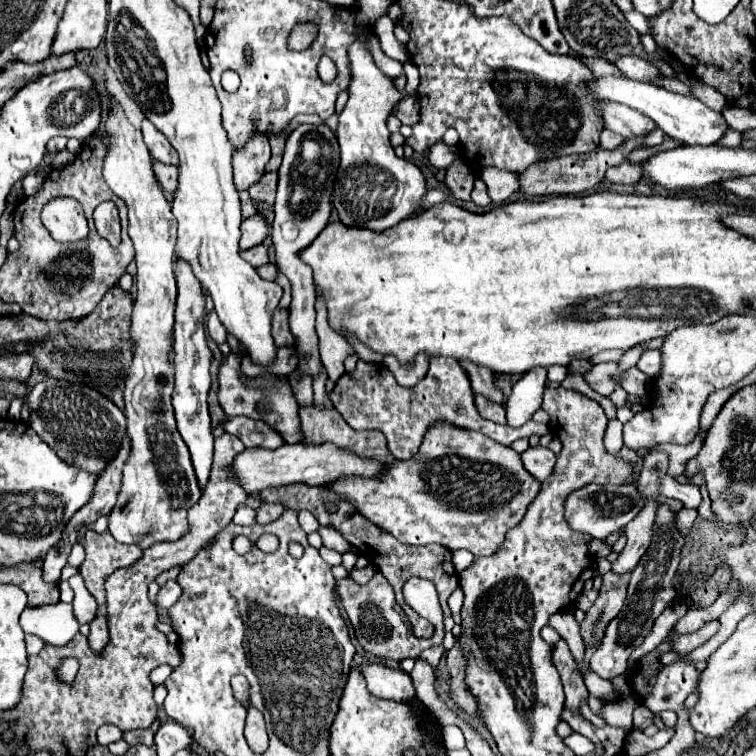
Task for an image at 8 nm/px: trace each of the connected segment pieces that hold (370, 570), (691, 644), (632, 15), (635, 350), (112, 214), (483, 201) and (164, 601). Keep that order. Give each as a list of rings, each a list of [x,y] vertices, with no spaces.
[[[367,565],[365,569],[353,569],[351,573],[349,573],[351,577],[353,577],[353,581],[357,581],[357,583],[367,583],[373,575],[375,575],[375,567],[371,567],[371,565]]]
[[[711,621],[711,623],[707,623],[703,629],[699,629],[699,631],[695,631],[695,633],[675,635],[675,637],[673,637],[673,643],[675,643],[675,645],[672,645],[672,650],[682,656],[687,655],[705,643],[709,637],[713,637],[713,635],[717,633],[717,629],[719,629],[719,621]]]
[[[629,11],[629,23],[635,27],[639,33],[647,33],[647,17],[639,15],[637,11]]]
[[[643,344],[636,345],[631,349],[627,350],[621,359],[619,359],[619,367],[623,369],[623,371],[627,371],[627,369],[631,369],[635,363],[639,360],[643,353]]]
[[[101,203],[95,209],[93,219],[95,219],[97,233],[105,237],[111,243],[111,247],[117,247],[121,243],[121,237],[119,237],[121,225],[119,225],[119,213],[117,213],[115,203]]]
[[[481,179],[475,181],[471,199],[473,199],[473,203],[475,203],[477,207],[487,207],[487,205],[491,205],[491,199],[489,199],[489,195],[487,195],[487,187],[485,187],[485,183],[483,183]]]
[[[171,579],[171,581],[167,581],[161,589],[159,589],[159,593],[157,593],[157,599],[155,599],[155,605],[157,607],[171,607],[171,603],[175,603],[179,599],[179,587],[177,587],[177,583]]]

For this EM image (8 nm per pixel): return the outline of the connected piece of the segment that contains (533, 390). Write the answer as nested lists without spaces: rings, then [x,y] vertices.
[[[537,367],[535,371],[527,371],[513,385],[513,391],[505,401],[509,427],[521,427],[527,421],[531,421],[533,413],[541,407],[545,383],[547,383],[547,369]]]

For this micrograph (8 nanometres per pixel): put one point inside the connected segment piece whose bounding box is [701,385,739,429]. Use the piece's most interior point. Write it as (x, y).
(719, 398)

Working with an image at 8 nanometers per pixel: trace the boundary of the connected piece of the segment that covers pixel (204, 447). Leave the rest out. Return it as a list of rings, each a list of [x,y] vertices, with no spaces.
[[[177,263],[177,309],[175,309],[175,391],[173,391],[173,407],[177,417],[177,429],[191,451],[193,469],[199,481],[201,491],[205,491],[211,463],[213,463],[213,433],[211,433],[211,417],[207,411],[207,393],[211,387],[209,365],[211,365],[211,351],[207,347],[205,331],[203,331],[203,315],[205,315],[205,291],[201,283],[197,283],[191,267],[187,263]]]

